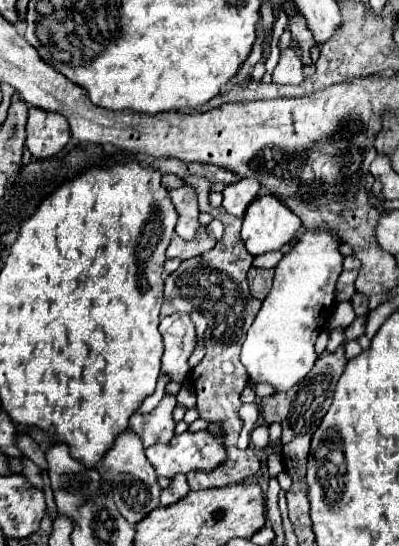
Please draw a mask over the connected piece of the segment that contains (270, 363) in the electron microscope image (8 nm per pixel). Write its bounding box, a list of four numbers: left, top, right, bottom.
[242,229,340,391]

